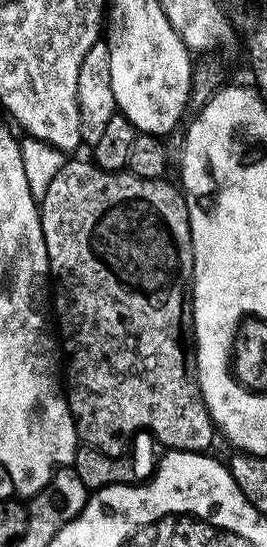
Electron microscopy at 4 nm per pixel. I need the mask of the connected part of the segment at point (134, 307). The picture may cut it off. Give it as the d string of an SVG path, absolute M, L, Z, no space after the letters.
M63 161L60 172L52 179L48 192L40 199L44 244L50 261L52 279L52 314L56 319L56 330L60 335L60 350L64 355L64 386L68 391L66 402L79 439L85 445L96 448L105 454L121 455L127 449L128 440L139 432L154 435L163 447L170 450L190 450L194 454L209 451L216 439L216 427L210 419L208 408L202 399L198 383L198 369L194 366L194 343L186 340L182 346L182 313L188 310L188 295L194 281L194 249L188 220L186 196L170 180L141 178L129 172L102 170L93 161Z

